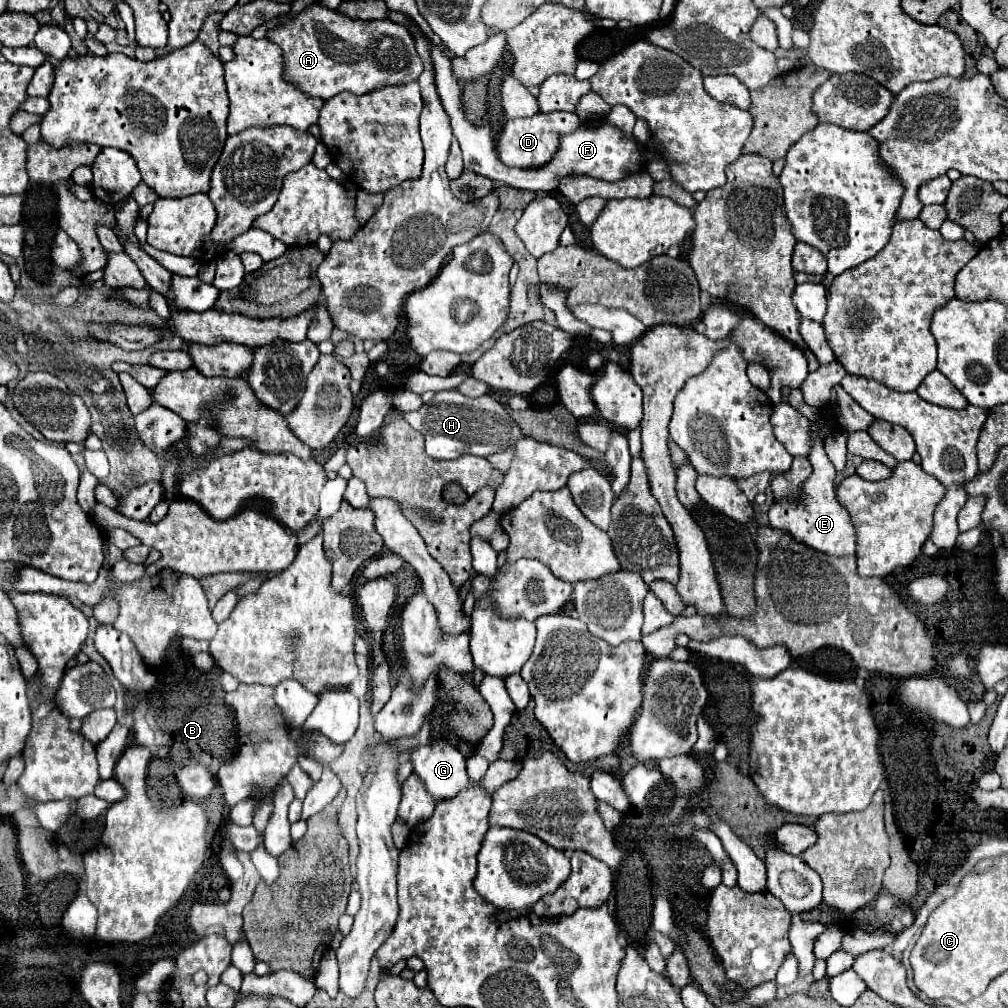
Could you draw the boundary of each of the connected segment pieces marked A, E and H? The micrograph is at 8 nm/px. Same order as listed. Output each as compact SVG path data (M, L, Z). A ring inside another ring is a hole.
M320 2L308 4L296 16L286 14L284 22L266 30L266 38L282 48L284 58L284 80L292 86L300 88L304 94L312 98L328 100L340 92L352 92L356 96L368 94L372 90L390 86L390 84L406 84L418 80L418 74L424 70L420 56L416 56L414 38L408 34L406 26L396 24L392 20L360 20L350 18L338 10L330 10Z
M816 442L816 446L812 448L810 462L812 462L814 472L808 478L808 482L802 486L800 498L796 502L782 500L782 502L772 504L772 508L768 510L770 526L788 530L792 536L796 536L800 542L808 544L814 550L820 550L826 554L854 554L856 550L854 526L850 522L848 512L836 500L836 486L834 486L836 468L828 460L822 442Z
M458 390L438 392L428 404L424 404L416 412L406 412L404 420L410 422L416 430L424 434L426 452L438 460L458 458L462 454L474 456L490 456L496 452L504 452L522 438L520 426L514 422L510 408L500 404L492 394L484 394L480 398L468 398Z

